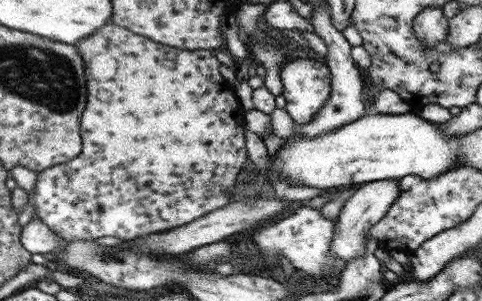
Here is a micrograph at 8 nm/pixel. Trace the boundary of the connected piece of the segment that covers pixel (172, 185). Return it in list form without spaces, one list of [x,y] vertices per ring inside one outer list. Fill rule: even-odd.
[[[104,23],[94,33],[75,42],[76,50],[84,64],[84,80],[86,80],[86,108],[80,116],[81,152],[66,163],[50,166],[36,173],[33,206],[42,220],[52,232],[64,239],[94,239],[102,236],[114,236],[122,241],[133,240],[144,234],[152,234],[178,226],[184,226],[204,214],[212,212],[230,203],[230,190],[234,186],[239,169],[247,160],[244,148],[245,111],[240,108],[235,89],[228,86],[218,71],[219,62],[214,52],[206,49],[180,50],[166,46],[116,26]]]

